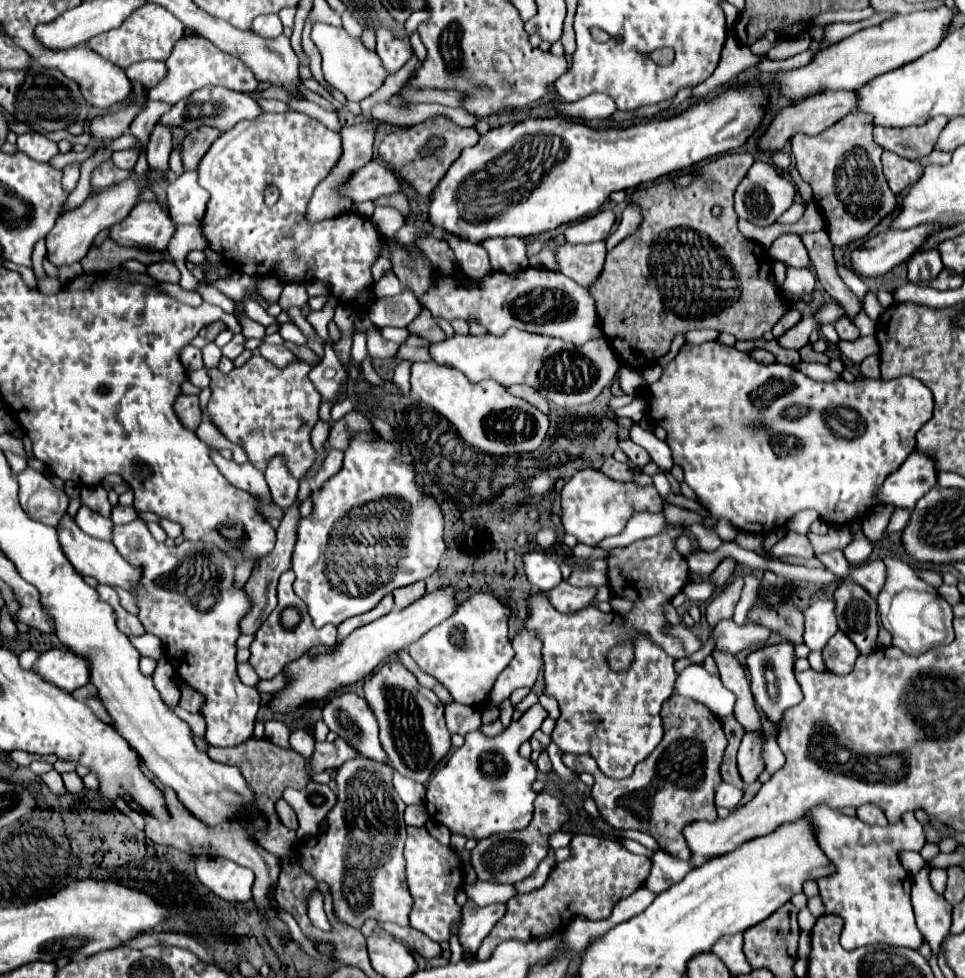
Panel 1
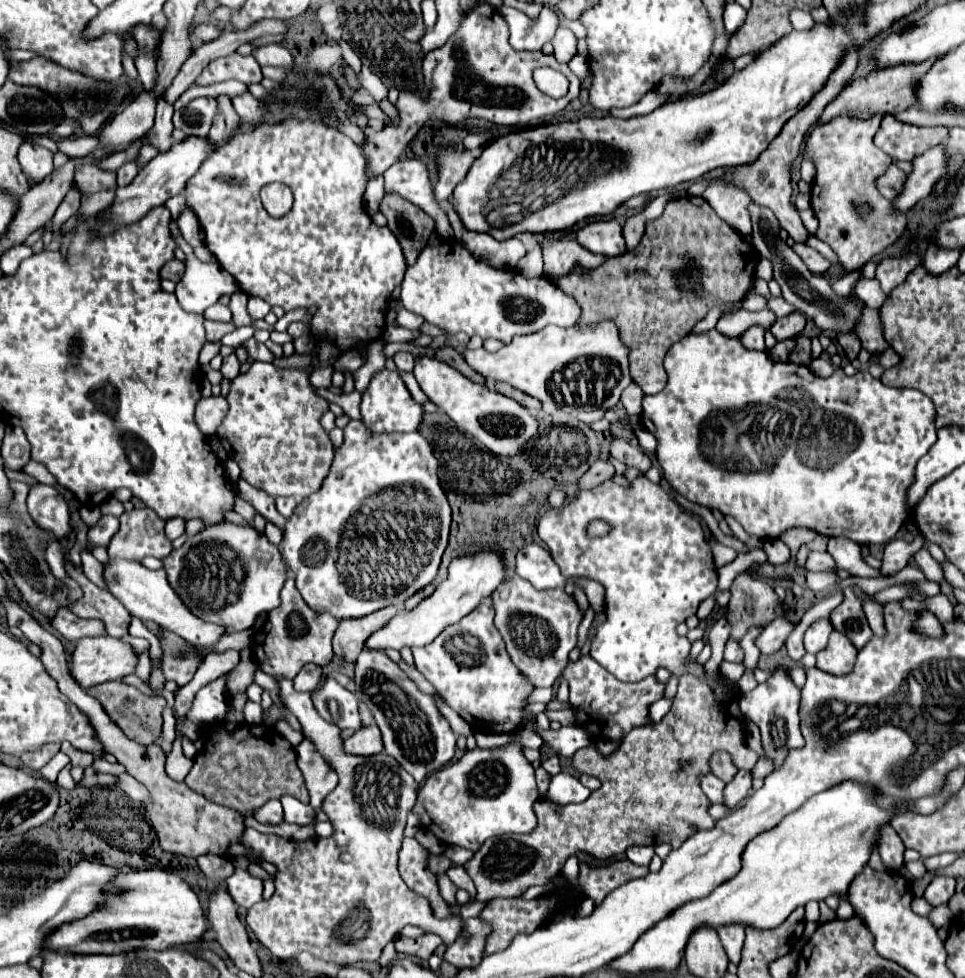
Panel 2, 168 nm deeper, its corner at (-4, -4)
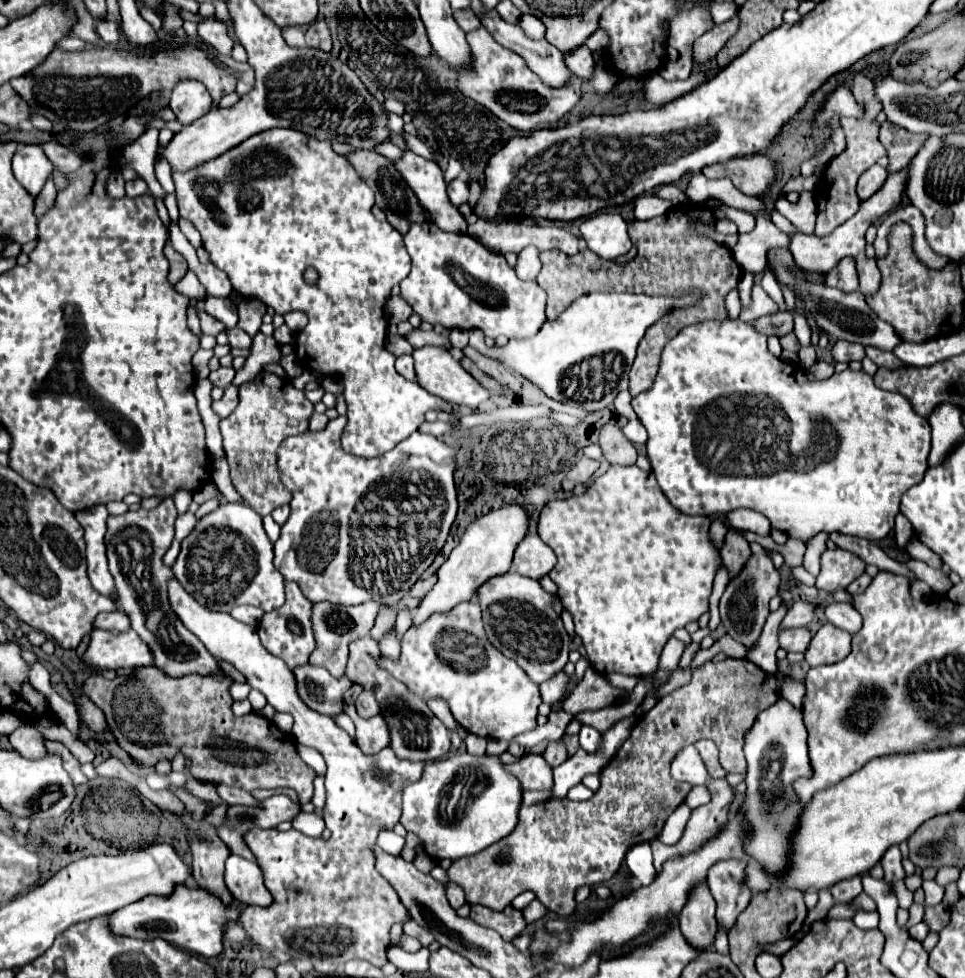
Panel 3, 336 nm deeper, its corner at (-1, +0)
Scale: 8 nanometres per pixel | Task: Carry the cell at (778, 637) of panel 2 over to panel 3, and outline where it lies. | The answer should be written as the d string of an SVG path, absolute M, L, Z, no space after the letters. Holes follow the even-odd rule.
M795 600L791 608L787 610L787 616L781 622L781 628L797 628L797 626L809 626L809 622L815 616L815 606L805 600Z

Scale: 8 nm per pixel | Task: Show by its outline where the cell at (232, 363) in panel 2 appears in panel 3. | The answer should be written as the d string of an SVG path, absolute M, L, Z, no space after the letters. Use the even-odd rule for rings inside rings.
M223 366L209 374L209 382L217 388L223 388L223 390L233 382L233 378L235 378L235 370L233 368L223 368Z

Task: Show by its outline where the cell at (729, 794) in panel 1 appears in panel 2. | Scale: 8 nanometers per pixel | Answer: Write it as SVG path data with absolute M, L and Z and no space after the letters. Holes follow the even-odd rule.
M708 774L700 780L700 788L704 790L704 794L710 798L710 802L724 802L724 782L720 778L716 778L714 774Z

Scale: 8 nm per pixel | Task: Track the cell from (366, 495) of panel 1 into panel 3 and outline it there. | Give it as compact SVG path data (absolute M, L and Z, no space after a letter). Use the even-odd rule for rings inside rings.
M337 416L335 420L329 420L325 430L319 430L319 432L307 430L305 434L289 436L277 448L277 470L279 470L279 476L283 476L283 482L291 490L293 498L291 498L291 516L281 526L281 536L275 542L275 566L283 574L285 580L297 582L299 588L303 590L303 594L311 602L329 600L333 604L357 606L357 604L373 600L373 602L381 602L385 606L395 606L411 590L411 586L419 580L419 576L431 566L433 558L437 556L437 552L445 544L445 540L449 536L449 530L451 530L451 524L453 524L453 520L457 516L457 490L455 490L455 476L453 476L455 466L457 466L455 450L451 446L447 446L445 442L441 442L439 438L431 436L431 434L413 432L409 438L399 442L393 448L393 452L385 452L385 454L381 454L377 458L359 458L359 456L353 456L353 454L349 454L349 452L345 452L341 448L339 438L343 434L345 424L347 424L347 418Z

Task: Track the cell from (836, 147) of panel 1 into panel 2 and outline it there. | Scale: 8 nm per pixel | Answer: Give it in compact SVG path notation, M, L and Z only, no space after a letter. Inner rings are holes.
M842 114L824 126L816 126L804 142L802 158L812 160L816 166L810 200L812 210L820 220L816 238L826 242L838 254L840 264L848 272L862 268L906 230L906 214L896 210L876 186L876 180L892 164L892 158L872 142L878 126L880 118L872 116L870 120L856 120Z

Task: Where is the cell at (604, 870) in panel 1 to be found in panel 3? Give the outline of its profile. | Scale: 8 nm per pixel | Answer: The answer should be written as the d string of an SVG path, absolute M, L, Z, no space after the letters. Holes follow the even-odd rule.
M471 904L469 918L481 926L497 930L501 938L507 942L511 942L515 936L519 936L525 930L525 918L521 916L521 910L515 910L513 906L507 906L501 912L495 912L481 904Z

